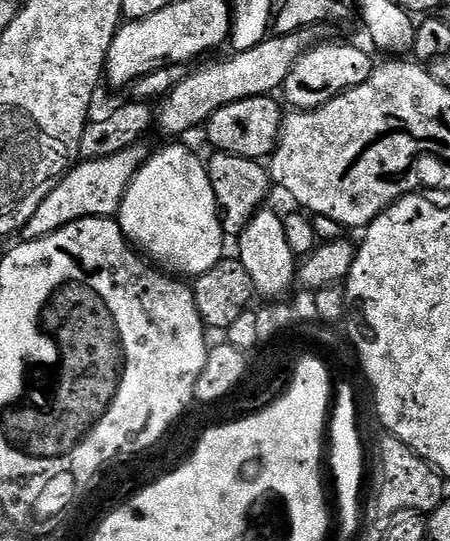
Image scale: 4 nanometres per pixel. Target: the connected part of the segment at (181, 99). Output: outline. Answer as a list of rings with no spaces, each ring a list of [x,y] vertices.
[[[312,26],[294,34],[274,33],[255,44],[255,48],[238,50],[230,53],[230,58],[225,58],[222,62],[213,62],[202,70],[188,73],[184,80],[162,99],[162,106],[157,110],[158,129],[177,136],[199,125],[202,127],[208,123],[211,116],[215,116],[215,112],[219,112],[219,108],[227,108],[227,104],[235,104],[235,100],[269,96],[280,91],[287,80],[287,72],[295,68],[297,61],[311,47],[326,41],[330,37],[329,32],[329,26]]]

